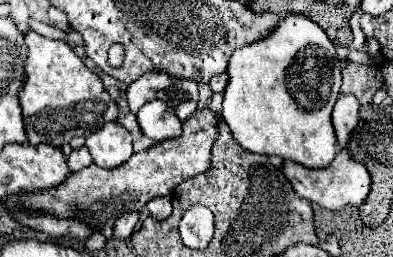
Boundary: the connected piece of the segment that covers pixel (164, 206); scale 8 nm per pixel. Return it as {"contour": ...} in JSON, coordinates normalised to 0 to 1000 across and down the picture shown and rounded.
{"contour":[[[402,770],[402,778],[382,778],[382,794],[372,802],[382,840],[402,864],[422,856],[438,833],[438,778],[433,770]]]}

